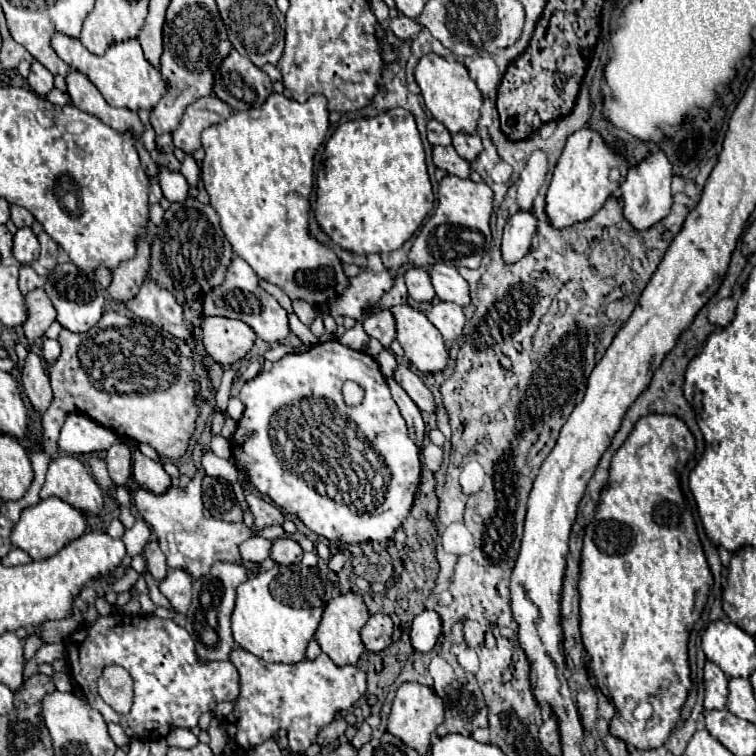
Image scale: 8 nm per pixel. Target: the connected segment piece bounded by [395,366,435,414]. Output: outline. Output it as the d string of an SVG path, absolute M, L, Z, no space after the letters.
M399 366L395 370L395 382L411 396L411 400L423 412L429 412L429 414L435 412L435 400L433 400L431 390L425 386L425 382L415 372L411 372L409 366Z

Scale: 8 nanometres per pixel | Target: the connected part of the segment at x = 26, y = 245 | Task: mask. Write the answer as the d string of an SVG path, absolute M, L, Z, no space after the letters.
M29 226L19 228L17 234L13 236L13 256L21 264L31 264L33 260L37 260L37 256L39 256L39 240L37 240L35 232Z

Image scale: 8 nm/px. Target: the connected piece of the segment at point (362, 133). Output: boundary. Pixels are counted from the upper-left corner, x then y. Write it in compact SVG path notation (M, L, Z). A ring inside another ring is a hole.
M393 108L369 118L355 118L341 124L325 144L325 166L317 174L315 218L335 244L357 254L393 252L409 240L433 208L433 188L427 174L425 150L415 118L405 108Z

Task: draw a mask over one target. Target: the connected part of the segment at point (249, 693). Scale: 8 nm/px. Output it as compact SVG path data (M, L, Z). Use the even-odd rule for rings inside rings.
M233 648L231 662L239 670L241 692L225 728L229 740L241 750L263 744L277 730L287 730L289 744L293 750L303 754L307 746L315 742L319 730L331 724L339 710L351 708L365 692L365 672L357 666L339 668L325 654L313 662L303 660L297 664L269 664L243 648Z

